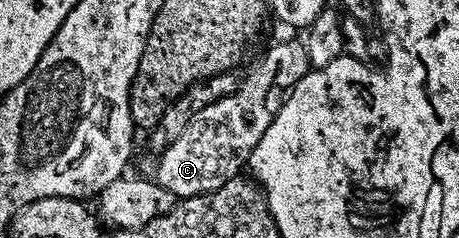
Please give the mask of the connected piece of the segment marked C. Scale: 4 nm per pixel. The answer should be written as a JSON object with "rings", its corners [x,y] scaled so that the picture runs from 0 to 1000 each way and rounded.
{"rings":[[[656,160],[593,185],[505,395],[427,471],[418,508],[410,508],[410,542],[349,639],[331,723],[336,765],[401,840],[468,803],[499,752],[521,748],[519,714],[538,697],[549,626],[584,559],[584,525],[625,445],[632,378],[649,345],[656,353],[678,290]]]}

